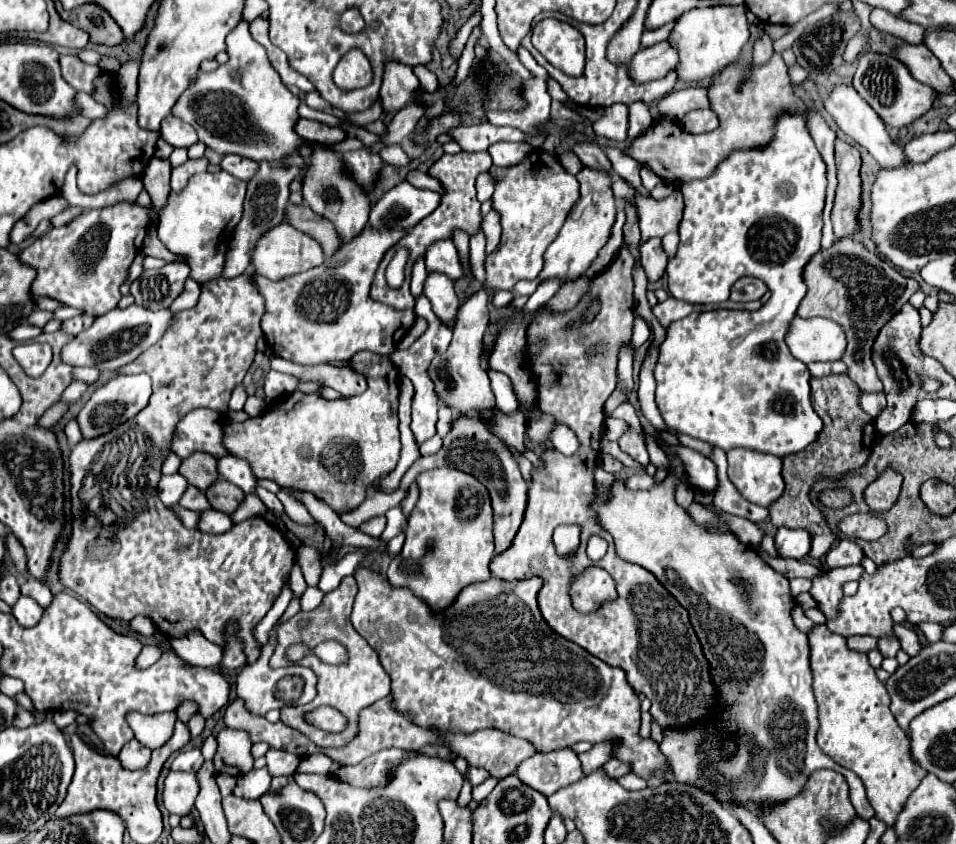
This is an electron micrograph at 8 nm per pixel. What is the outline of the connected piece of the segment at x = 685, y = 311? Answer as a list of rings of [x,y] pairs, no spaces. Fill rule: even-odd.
[[[668,296],[668,300],[664,300],[652,308],[652,314],[666,328],[674,320],[680,320],[692,312],[704,312],[704,310],[710,310],[710,306],[696,306],[696,304],[688,304],[688,302],[682,302],[682,300]]]

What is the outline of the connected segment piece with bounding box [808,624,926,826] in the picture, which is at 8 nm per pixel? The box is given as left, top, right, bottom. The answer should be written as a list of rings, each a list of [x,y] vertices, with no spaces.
[[[814,624],[808,632],[808,646],[820,712],[818,746],[840,766],[860,776],[876,818],[892,826],[912,790],[926,776],[926,770],[910,760],[910,742],[890,712],[888,692],[876,678],[868,656],[848,650],[846,638],[832,634],[826,624]]]

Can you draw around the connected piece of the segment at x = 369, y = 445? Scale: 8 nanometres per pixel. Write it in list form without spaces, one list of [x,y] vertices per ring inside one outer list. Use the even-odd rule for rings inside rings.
[[[360,352],[352,358],[352,368],[356,368],[360,374],[366,376],[368,380],[368,388],[366,392],[358,394],[358,396],[352,396],[352,398],[340,398],[340,400],[324,400],[324,402],[318,402],[318,395],[304,394],[304,392],[292,392],[288,394],[284,399],[281,398],[278,402],[270,404],[258,418],[254,420],[246,420],[246,422],[240,423],[227,423],[226,424],[226,448],[232,450],[232,454],[240,456],[240,458],[246,458],[254,472],[260,476],[260,478],[268,478],[272,482],[276,482],[278,486],[296,486],[300,490],[306,490],[306,492],[312,492],[316,498],[320,498],[322,502],[326,502],[328,506],[332,506],[336,512],[350,512],[350,510],[356,510],[364,498],[366,498],[366,492],[368,488],[384,474],[392,472],[398,464],[398,458],[400,458],[400,434],[398,434],[398,412],[396,412],[396,406],[394,402],[398,402],[398,370],[394,368],[394,364],[388,360],[388,356],[378,356],[378,354],[372,354],[372,352]],[[285,403],[290,403],[288,410],[285,410]]]

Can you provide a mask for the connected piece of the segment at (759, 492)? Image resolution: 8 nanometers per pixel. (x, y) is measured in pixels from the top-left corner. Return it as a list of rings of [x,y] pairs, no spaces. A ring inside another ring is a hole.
[[[748,448],[728,450],[728,476],[738,492],[754,504],[768,508],[784,492],[782,460]]]

